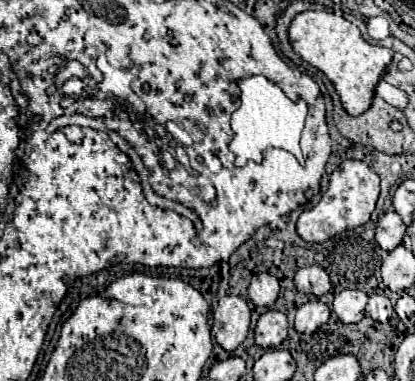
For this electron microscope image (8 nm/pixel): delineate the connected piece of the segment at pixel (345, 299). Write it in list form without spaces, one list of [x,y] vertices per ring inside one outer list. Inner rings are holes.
[[[342,290],[334,298],[334,312],[344,324],[354,324],[364,318],[364,308],[368,302],[368,294],[362,290]]]

